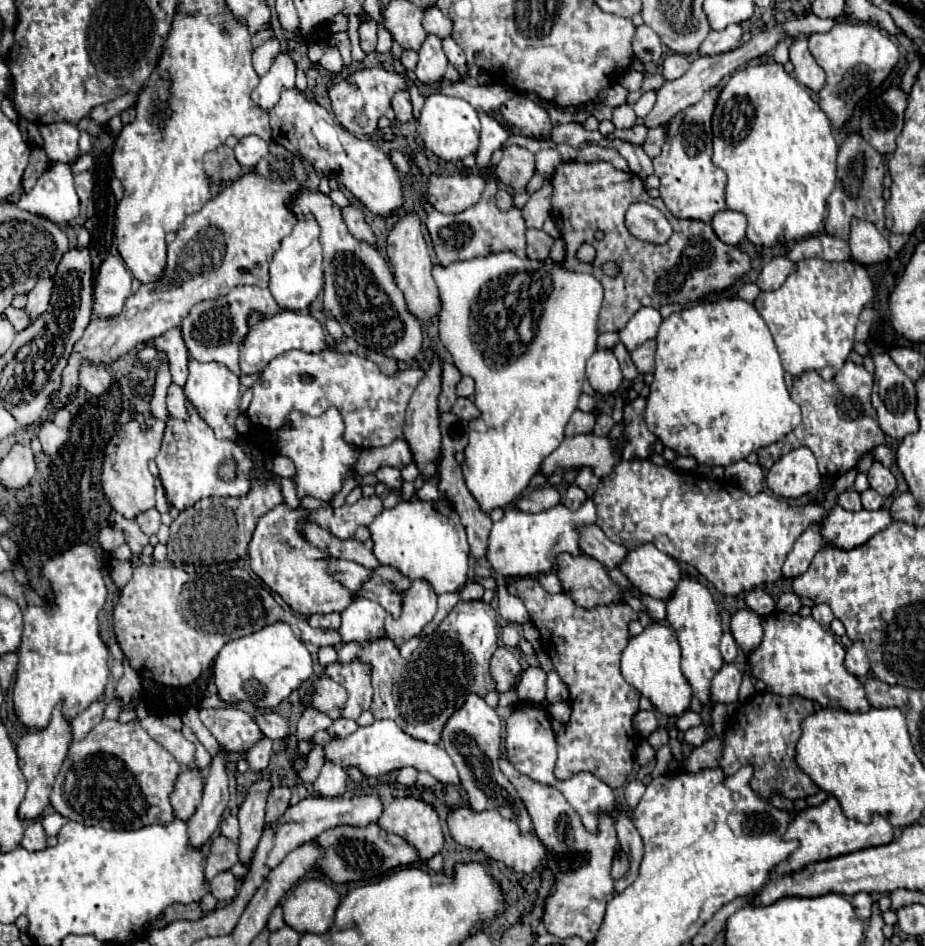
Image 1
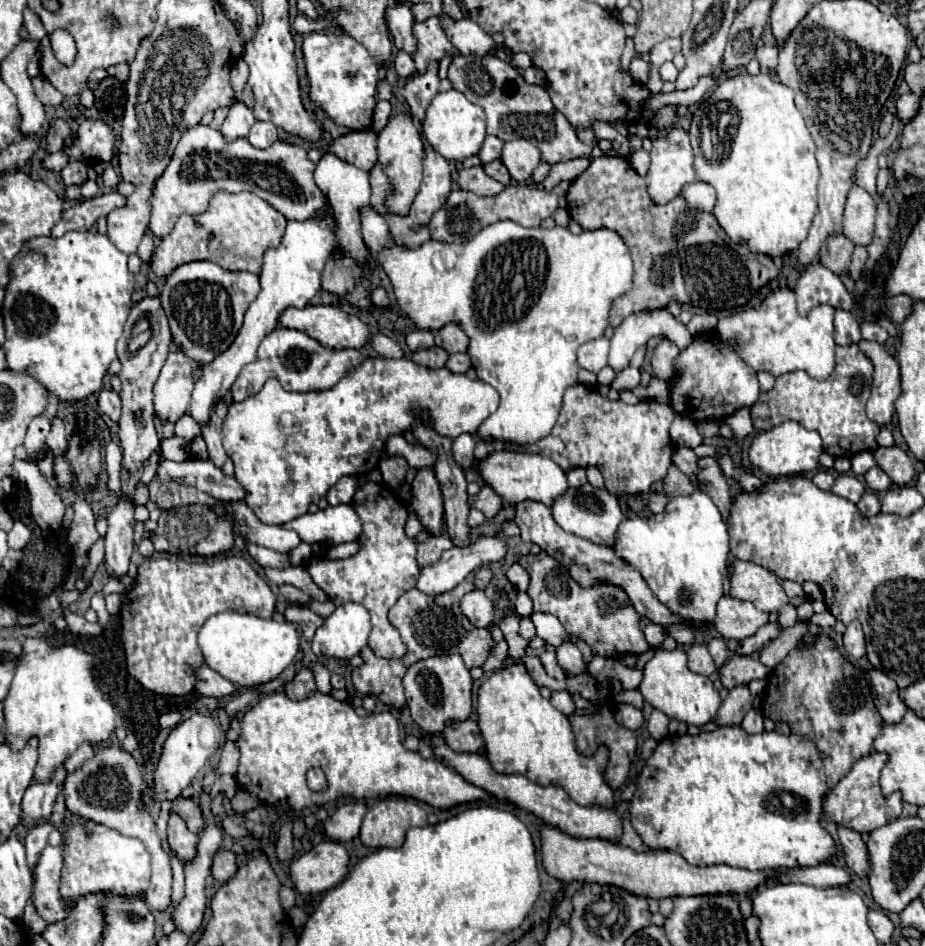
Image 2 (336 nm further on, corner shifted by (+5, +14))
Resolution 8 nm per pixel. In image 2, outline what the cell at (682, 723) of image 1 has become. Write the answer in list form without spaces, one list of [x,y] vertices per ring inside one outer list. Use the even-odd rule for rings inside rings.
[[[732,655],[726,665],[720,667],[720,681],[726,689],[734,689],[736,685],[748,685],[750,681],[764,679],[768,675],[768,667],[764,667],[756,657]]]

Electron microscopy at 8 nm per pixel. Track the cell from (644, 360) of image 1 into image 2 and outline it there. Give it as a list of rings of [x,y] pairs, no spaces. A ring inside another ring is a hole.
[[[664,339],[656,345],[656,349],[652,351],[652,369],[654,369],[654,375],[658,379],[670,379],[672,377],[672,373],[674,373],[672,361],[678,353],[680,353],[680,349],[674,343],[670,345],[668,339]]]

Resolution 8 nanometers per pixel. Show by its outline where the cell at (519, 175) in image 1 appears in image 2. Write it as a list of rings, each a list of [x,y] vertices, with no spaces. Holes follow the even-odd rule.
[[[514,139],[514,141],[506,141],[502,147],[502,157],[500,161],[506,165],[506,169],[510,171],[510,177],[524,185],[528,183],[532,171],[536,169],[536,165],[540,163],[540,151],[536,145],[528,143],[526,139]]]

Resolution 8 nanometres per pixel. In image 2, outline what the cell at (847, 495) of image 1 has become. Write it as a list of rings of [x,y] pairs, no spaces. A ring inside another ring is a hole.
[[[866,491],[864,497],[860,497],[860,501],[858,501],[856,505],[858,505],[858,509],[860,509],[864,515],[868,515],[868,517],[880,513],[880,501],[878,501],[876,493],[872,493],[872,491]]]

